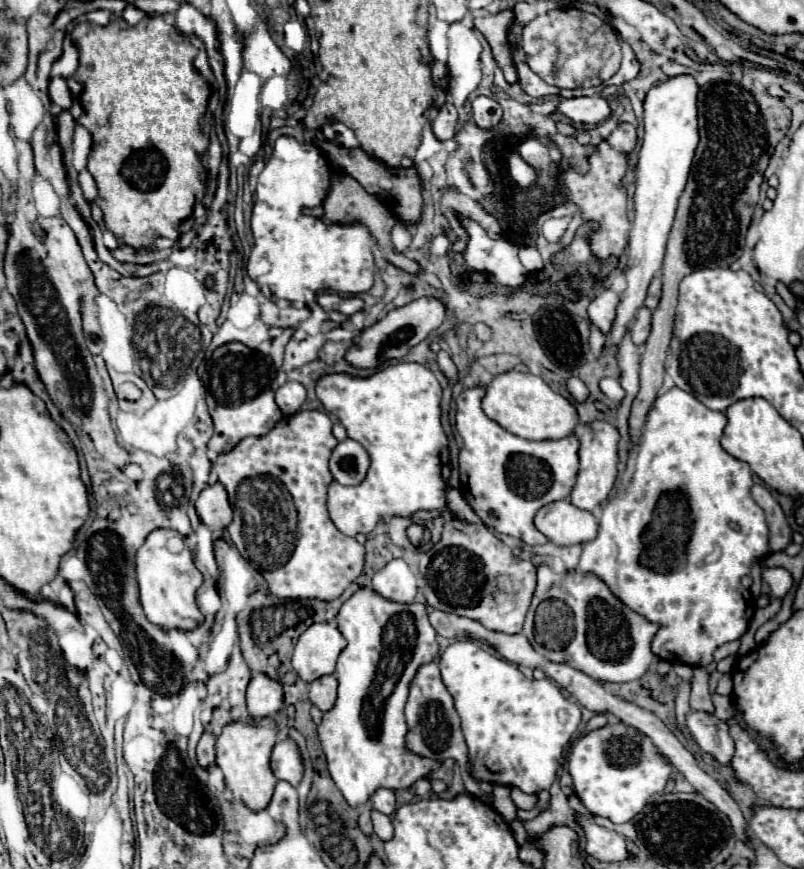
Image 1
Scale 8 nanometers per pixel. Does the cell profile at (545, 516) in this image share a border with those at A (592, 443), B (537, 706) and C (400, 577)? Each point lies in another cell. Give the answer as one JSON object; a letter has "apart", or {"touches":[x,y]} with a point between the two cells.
{"A":{"touches":[577,507]},"B":"apart","C":"apart"}

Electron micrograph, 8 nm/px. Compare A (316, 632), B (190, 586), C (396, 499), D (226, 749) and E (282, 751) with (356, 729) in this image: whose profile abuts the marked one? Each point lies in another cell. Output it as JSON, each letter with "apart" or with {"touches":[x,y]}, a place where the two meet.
{"A":{"touches":[345,645]},"B":"apart","C":"apart","D":"apart","E":"apart"}

